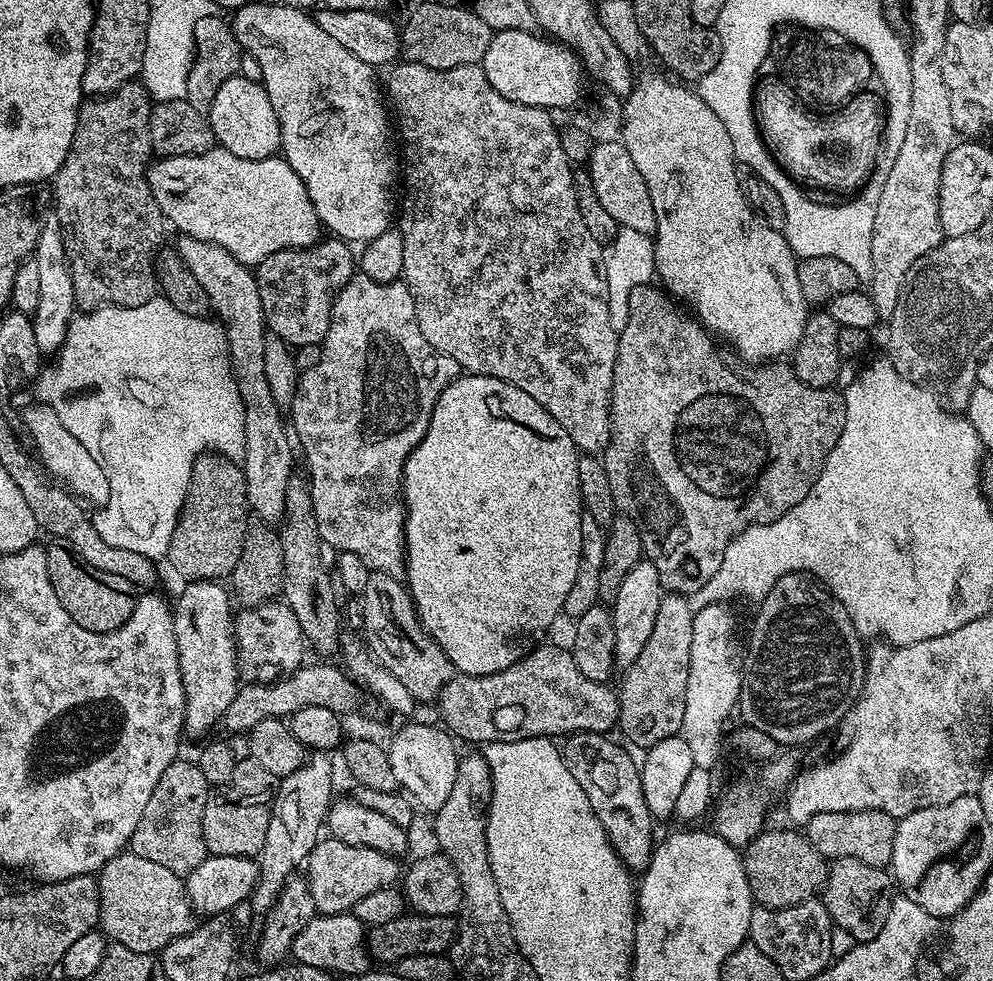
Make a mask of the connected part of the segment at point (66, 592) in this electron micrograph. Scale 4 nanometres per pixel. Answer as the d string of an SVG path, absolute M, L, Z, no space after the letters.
M52 542L47 549L46 566L50 570L50 582L66 614L70 614L78 626L91 632L119 632L130 614L134 614L138 599L137 585L126 578L118 578L118 574L110 574L107 567L86 562L82 554L74 554L74 550L66 544Z

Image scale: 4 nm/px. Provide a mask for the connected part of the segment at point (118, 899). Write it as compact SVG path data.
M125 850L100 869L98 883L100 885L98 928L109 941L126 946L135 952L159 954L167 944L192 931L194 927L192 921L194 911L188 900L185 881L178 874L174 874L174 870L166 870L166 866L161 866L159 862L150 862L150 858L142 858L131 850Z

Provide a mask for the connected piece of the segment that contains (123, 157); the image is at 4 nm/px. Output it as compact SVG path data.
M139 79L132 80L129 84L124 84L118 90L114 90L109 94L109 96L85 99L80 106L78 122L74 130L74 142L70 142L70 150L54 177L54 185L56 184L56 207L54 207L54 213L60 220L65 241L70 242L70 265L75 307L83 310L85 313L94 312L97 308L105 306L127 306L133 308L134 306L150 304L158 292L156 273L154 271L154 257L161 247L159 244L160 239L164 236L166 221L162 210L158 210L158 202L154 202L154 194L150 190L146 175L150 167L148 156L151 157L153 155L152 143L150 142L150 114L152 113L153 103L150 93L144 89L143 83Z

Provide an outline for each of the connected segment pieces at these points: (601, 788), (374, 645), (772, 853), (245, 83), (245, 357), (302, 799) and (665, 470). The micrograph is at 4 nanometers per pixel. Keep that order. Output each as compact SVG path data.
M574 732L563 741L564 761L578 781L578 786L590 798L590 806L602 822L612 849L618 858L633 873L642 874L652 860L652 811L642 798L640 769L630 760L619 743L608 740L607 735L598 732Z
M369 571L362 600L364 600L365 636L363 636L363 639L366 641L368 652L372 654L377 663L398 678L403 686L406 686L406 690L409 691L416 702L422 702L422 700L439 701L440 692L446 686L446 682L452 680L454 669L444 651L432 641L431 636L421 626L416 608L412 604L412 596L409 595L407 587L397 577L390 574Z
M765 830L743 849L746 878L750 882L752 899L759 907L785 908L800 904L803 900L813 899L823 889L824 883L828 881L829 861L825 860L822 854L818 854L818 850L814 850L814 846L810 846L807 835L803 831L792 831L796 832Z
M239 74L231 76L222 82L218 94L214 94L214 102L206 115L217 145L230 154L238 154L238 158L265 160L280 152L278 114L274 114L274 106L270 106L263 83L250 81Z
M183 234L175 238L177 239L174 245L175 253L189 268L191 274L198 278L199 285L208 295L211 311L222 325L224 336L228 339L228 359L232 377L236 380L236 389L244 407L242 467L249 509L267 524L279 525L286 510L286 486L290 477L294 475L292 468L294 444L290 439L285 417L284 420L280 417L281 405L274 398L270 382L266 378L264 361L266 325L262 298L258 298L256 277L249 265L238 262L238 258L222 250L222 246L202 242L198 238Z
M313 751L294 774L279 781L272 802L270 826L266 829L266 842L258 857L260 877L250 897L250 905L260 914L267 914L274 907L284 884L297 870L305 867L308 855L322 839L320 828L322 832L334 799L332 758L327 752Z
M643 284L630 294L626 326L618 334L618 350L614 362L614 378L612 379L612 401L610 402L610 438L608 446L602 453L606 478L610 478L610 491L614 493L616 511L621 516L630 518L634 526L638 526L638 534L644 547L643 559L658 570L660 587L668 594L691 594L697 592L710 578L714 578L718 566L722 566L722 554L726 546L740 532L752 524L768 524L786 514L818 482L822 474L822 466L834 450L838 438L842 438L842 430L846 426L846 406L843 395L835 387L811 388L796 377L796 372L788 362L764 362L757 367L731 347L717 342L712 333L693 318L663 287Z

